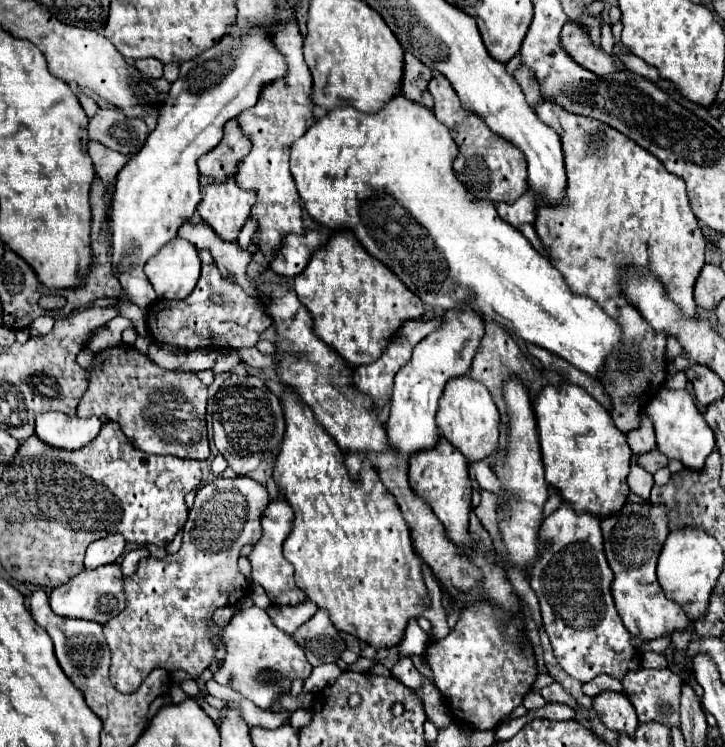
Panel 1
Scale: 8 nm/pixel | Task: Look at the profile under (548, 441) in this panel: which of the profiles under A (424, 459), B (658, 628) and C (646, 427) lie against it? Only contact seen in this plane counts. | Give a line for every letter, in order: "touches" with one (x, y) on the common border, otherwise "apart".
A: apart
B: touches (615, 511)
C: touches (628, 444)

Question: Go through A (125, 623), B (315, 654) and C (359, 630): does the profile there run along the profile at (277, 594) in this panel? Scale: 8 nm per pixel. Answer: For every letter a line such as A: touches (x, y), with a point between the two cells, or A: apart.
A: touches (261, 523)
B: apart
C: touches (284, 542)

